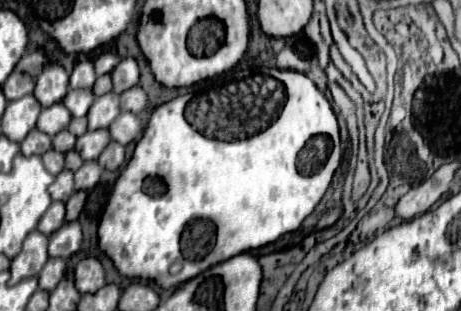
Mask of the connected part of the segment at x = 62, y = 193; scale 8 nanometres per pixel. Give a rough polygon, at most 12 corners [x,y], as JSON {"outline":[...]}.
{"outline":[[59,172],[49,186],[53,200],[67,202],[73,194],[73,172]]}

